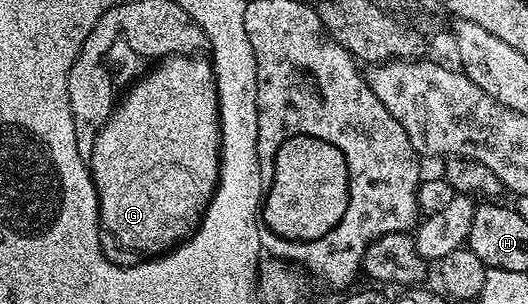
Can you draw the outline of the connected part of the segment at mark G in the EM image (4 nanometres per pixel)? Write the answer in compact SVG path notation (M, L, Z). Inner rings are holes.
M174 54L168 58L158 59L155 66L146 71L138 80L130 83L127 95L118 99L117 105L111 111L107 123L99 129L90 143L89 169L91 178L95 181L95 191L99 197L99 220L104 231L107 230L123 246L131 250L148 250L151 256L167 253L174 250L181 242L187 241L203 221L204 207L199 206L199 190L204 196L215 193L215 187L219 184L219 97L217 96L217 84L215 83L214 65L206 57L193 54Z

